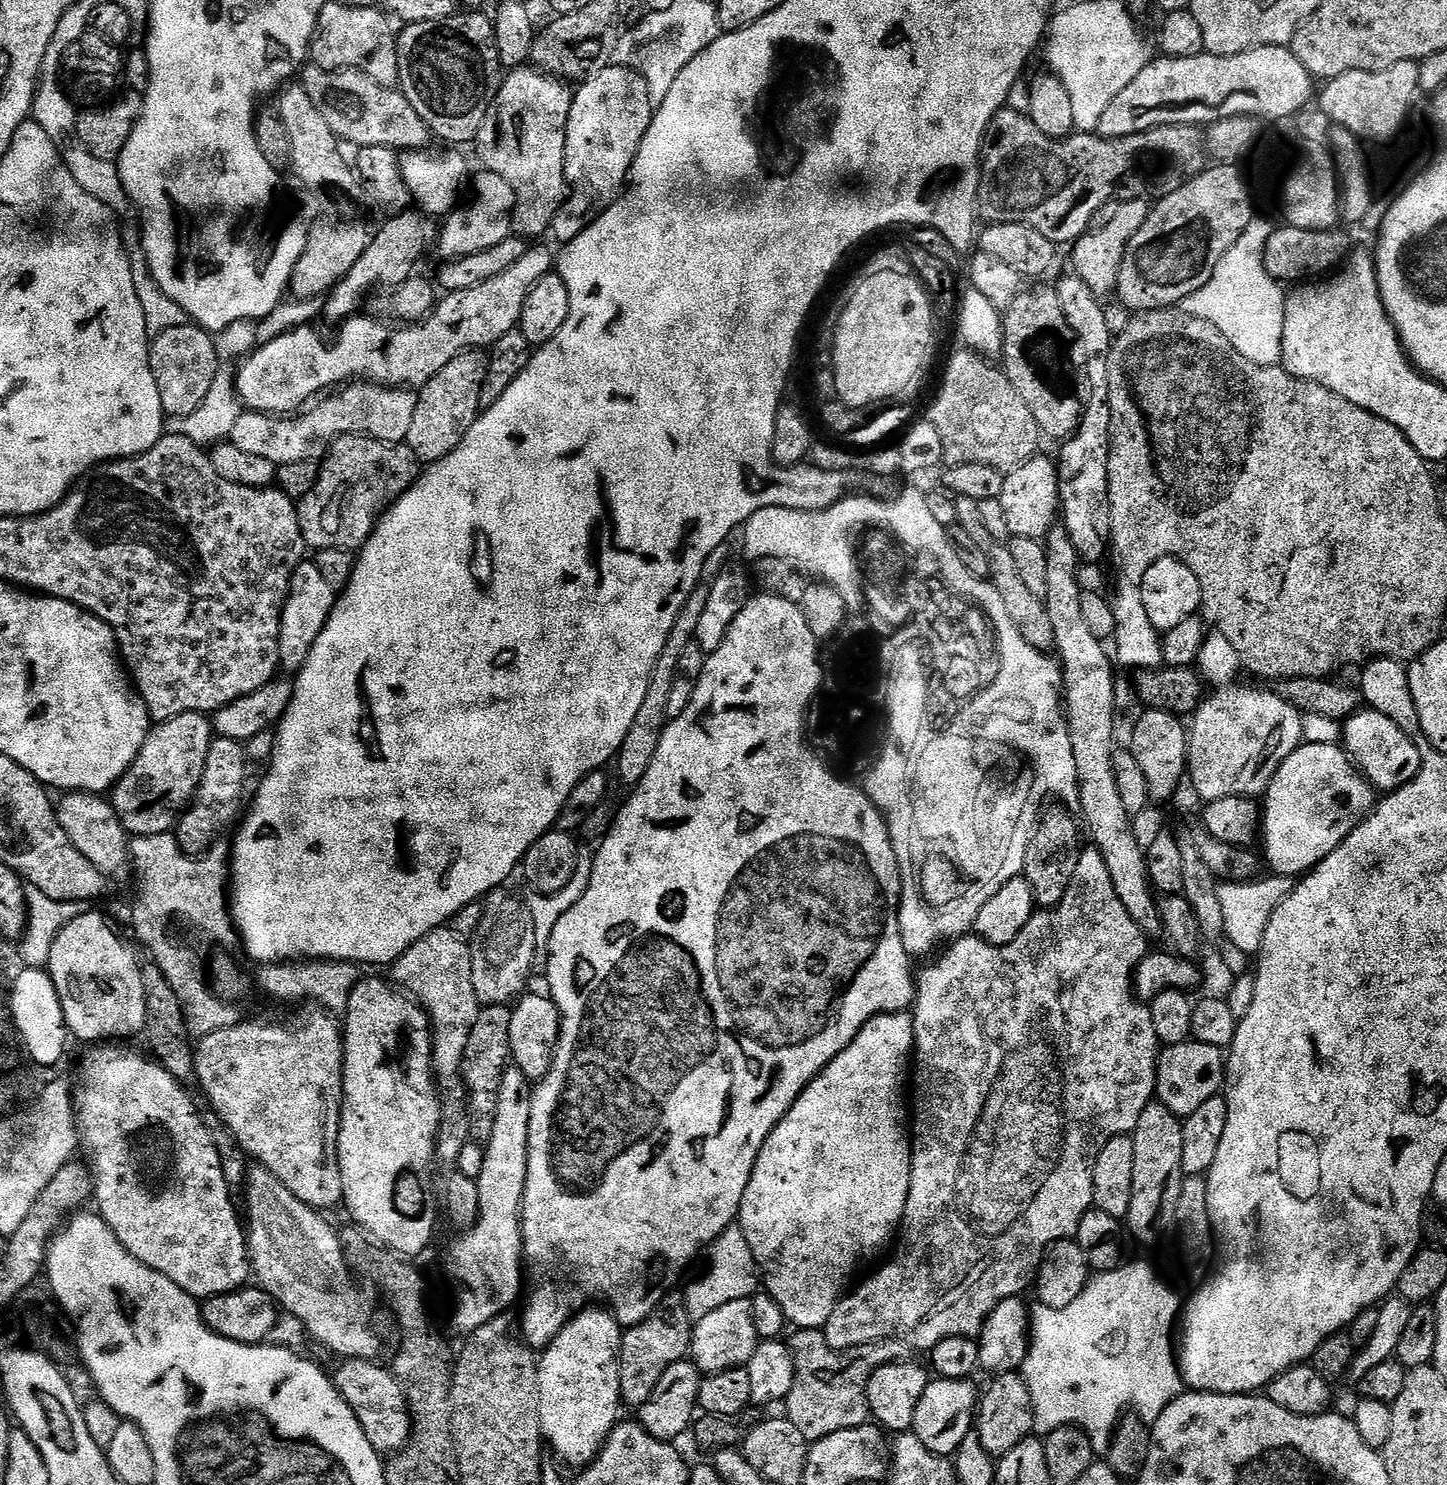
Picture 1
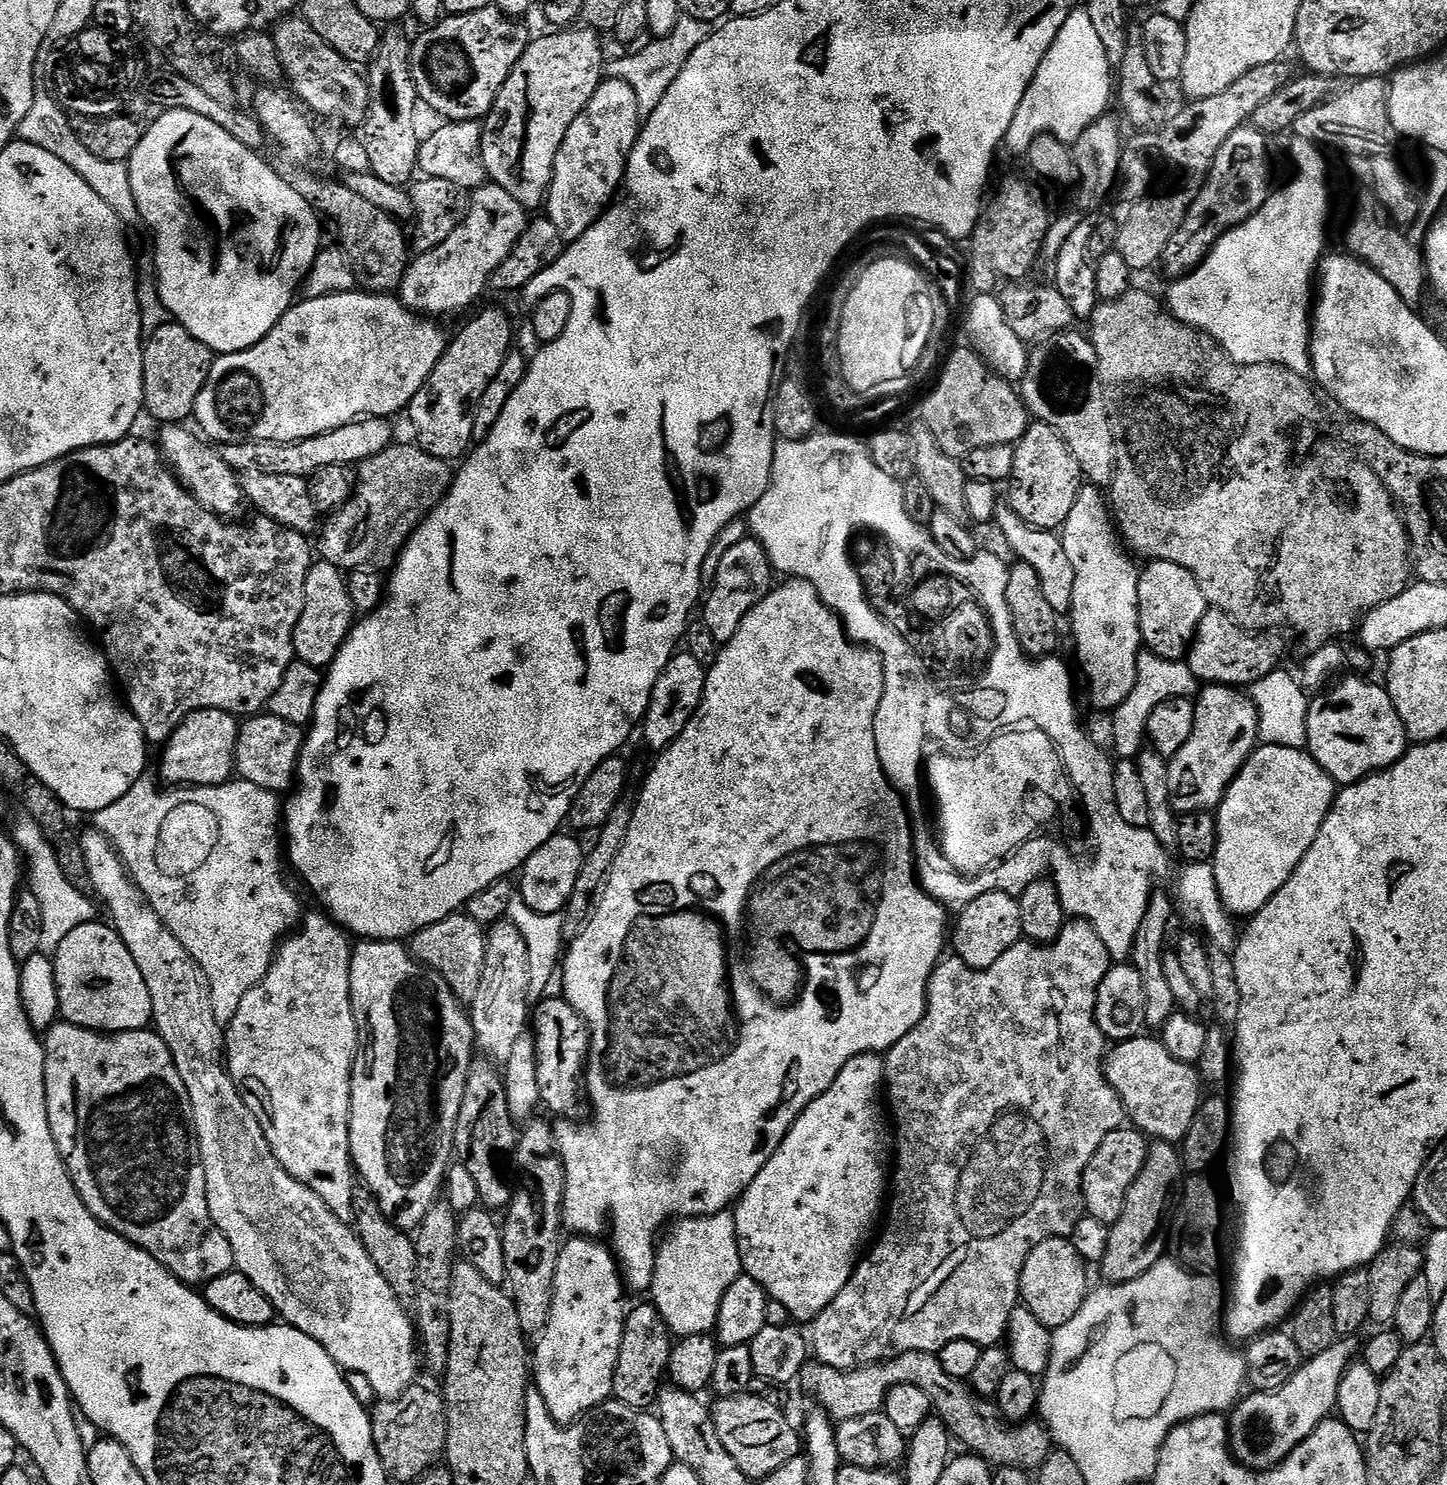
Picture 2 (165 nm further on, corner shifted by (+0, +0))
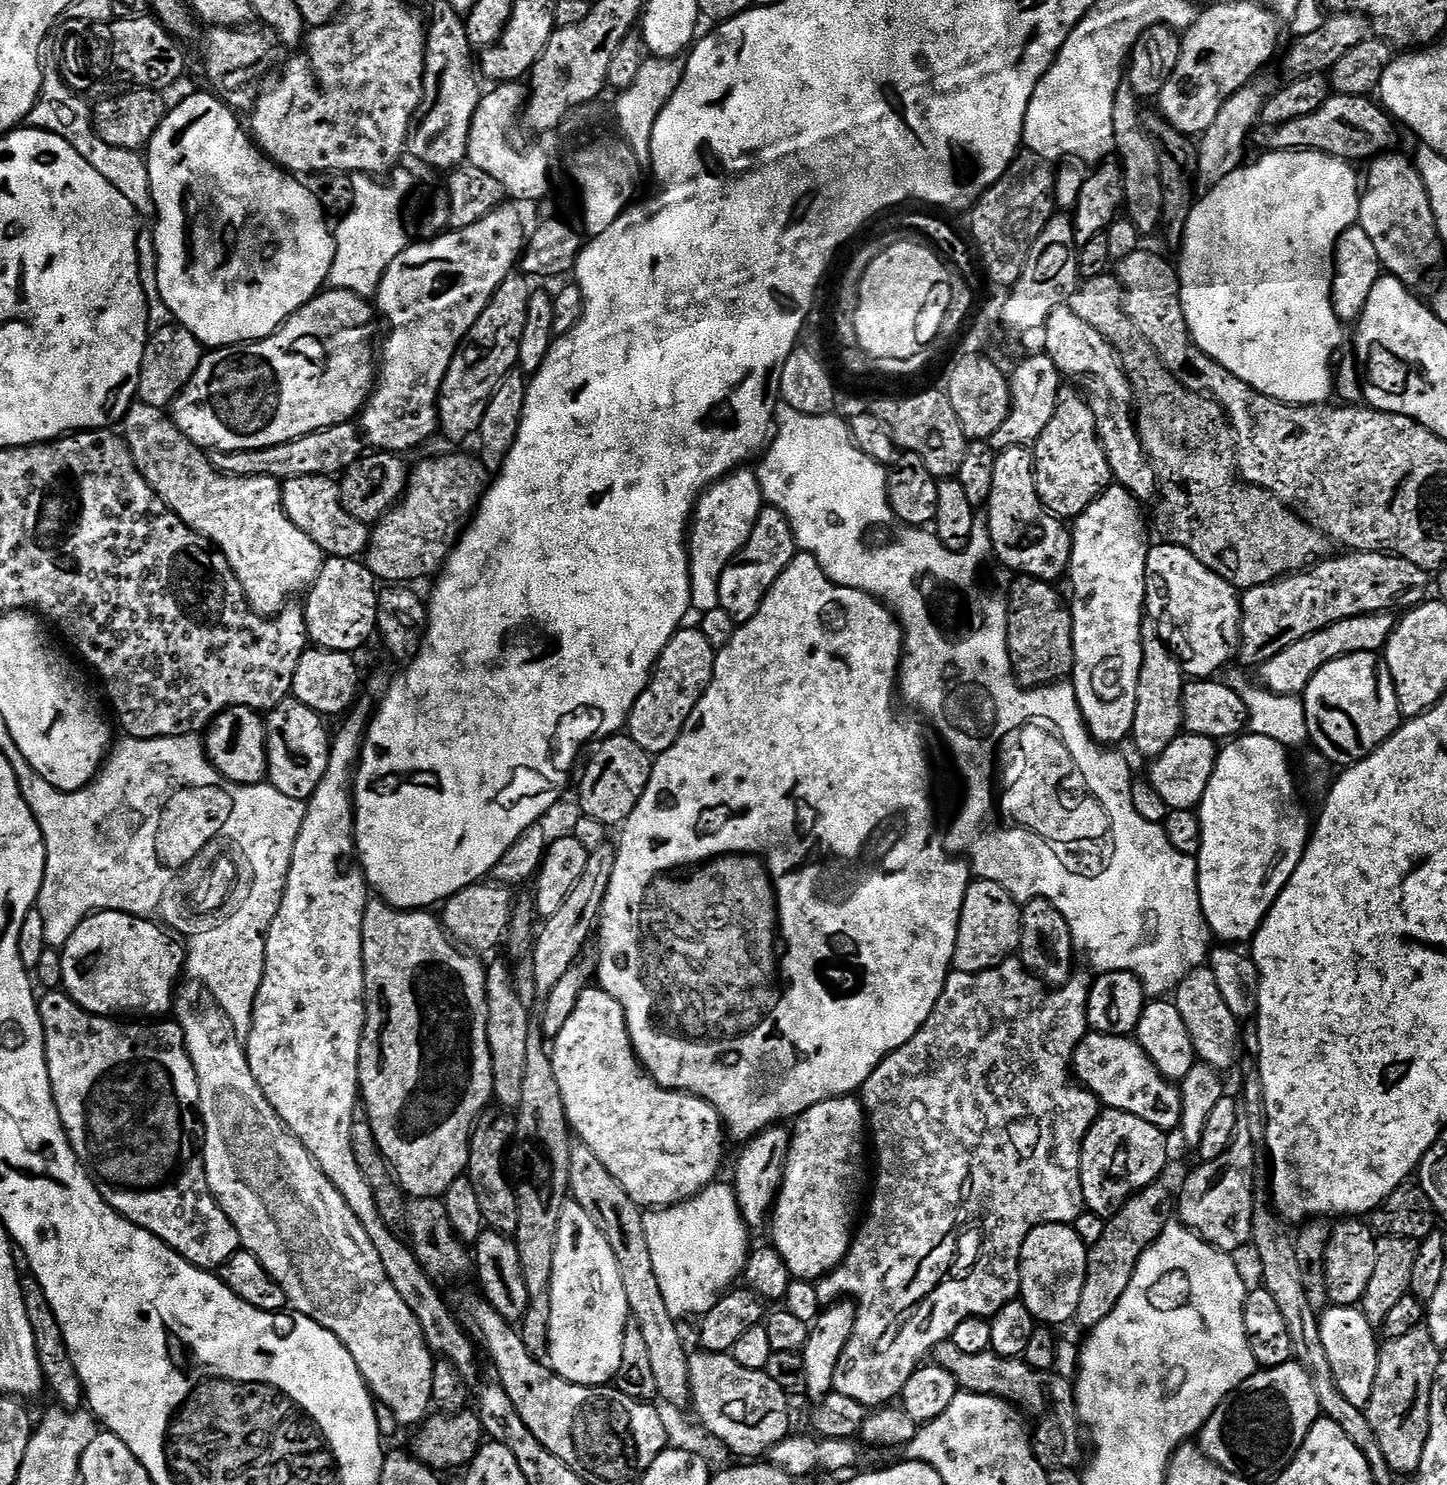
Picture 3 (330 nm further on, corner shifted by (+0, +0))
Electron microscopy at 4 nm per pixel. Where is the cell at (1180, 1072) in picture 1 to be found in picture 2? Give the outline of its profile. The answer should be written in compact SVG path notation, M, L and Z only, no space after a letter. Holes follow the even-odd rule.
M1141 1034L1130 1038L1129 1040L1119 1041L1116 1048L1107 1053L1106 1071L1108 1080L1115 1086L1116 1091L1120 1093L1127 1111L1130 1113L1130 1120L1141 1132L1152 1138L1159 1138L1164 1142L1183 1141L1184 1135L1190 1130L1190 1124L1194 1122L1194 1114L1198 1114L1202 1093L1200 1093L1200 1084L1202 1085L1201 1073L1198 1071L1195 1063L1188 1064L1178 1059L1170 1052L1163 1039L1156 1040L1152 1034Z

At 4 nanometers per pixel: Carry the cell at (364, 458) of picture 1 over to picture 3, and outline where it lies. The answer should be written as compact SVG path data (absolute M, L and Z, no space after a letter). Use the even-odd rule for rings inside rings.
M475 455L440 456L413 467L400 503L371 529L366 567L377 581L388 586L404 586L416 582L412 580L435 577L447 564L489 483L490 473Z

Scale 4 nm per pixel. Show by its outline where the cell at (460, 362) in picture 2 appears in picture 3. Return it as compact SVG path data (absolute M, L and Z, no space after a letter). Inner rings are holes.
M519 270L512 271L502 281L496 293L490 298L486 310L482 310L478 322L474 322L467 338L454 354L450 370L446 370L446 378L440 387L440 396L436 399L436 415L439 431L445 432L452 440L464 440L467 436L475 437L479 433L482 414L486 414L488 400L502 382L502 378L506 378L506 374L517 367L519 343L522 341L522 330L526 325L527 307L530 306L530 298L534 291L533 285L528 284L531 284L529 277Z

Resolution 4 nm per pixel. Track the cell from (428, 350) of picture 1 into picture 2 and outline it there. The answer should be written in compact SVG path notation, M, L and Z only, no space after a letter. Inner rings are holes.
M355 290L334 293L332 296L304 298L293 303L285 316L276 323L274 330L270 330L270 334L262 338L262 342L241 352L225 352L217 355L212 361L212 369L206 378L206 386L202 386L202 394L198 396L196 403L194 420L200 423L199 431L209 441L220 440L221 445L234 444L242 440L274 440L292 444L295 440L309 440L323 432L338 430L338 426L346 426L351 420L357 418L369 416L392 418L395 417L395 412L403 413L411 404L414 394L422 390L426 378L430 378L434 366L442 358L444 351L448 349L450 336L436 325L439 323L435 319L409 308L403 299L396 297L395 300L394 297L395 295L392 294L377 294L371 290Z

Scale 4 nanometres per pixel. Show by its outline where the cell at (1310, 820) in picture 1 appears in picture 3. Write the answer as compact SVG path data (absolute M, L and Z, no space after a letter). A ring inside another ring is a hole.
M1241 734L1227 741L1216 753L1216 769L1198 805L1202 842L1195 858L1202 914L1209 933L1228 946L1247 945L1256 935L1308 845L1310 816L1308 820L1300 805L1288 754L1289 749L1273 738Z

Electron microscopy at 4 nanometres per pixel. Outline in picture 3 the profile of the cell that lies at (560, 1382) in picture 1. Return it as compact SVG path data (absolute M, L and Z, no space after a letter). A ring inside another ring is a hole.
M567 1199L560 1211L558 1218L558 1232L554 1242L554 1264L552 1266L552 1277L550 1278L550 1346L548 1347L547 1363L557 1376L561 1376L566 1382L578 1386L590 1386L591 1388L602 1388L611 1385L618 1374L618 1366L622 1366L622 1338L626 1334L626 1326L630 1323L628 1314L628 1303L626 1302L626 1290L622 1290L622 1274L618 1274L618 1262L614 1259L614 1250L610 1250L610 1242L602 1235L602 1230L594 1226L590 1214L578 1206L574 1199Z

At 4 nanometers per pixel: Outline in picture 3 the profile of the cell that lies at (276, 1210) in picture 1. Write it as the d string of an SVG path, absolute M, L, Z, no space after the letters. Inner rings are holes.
M188 982L185 988L183 985L177 991L174 1001L174 1020L175 1023L180 1025L184 1035L184 1049L190 1054L190 1062L194 1062L194 1074L198 1074L198 1094L200 1095L198 1111L200 1120L204 1124L202 1151L206 1182L210 1186L212 1196L218 1202L218 1206L226 1214L226 1218L230 1218L234 1230L238 1230L241 1249L254 1254L254 1258L258 1258L258 1262L262 1262L266 1274L270 1274L270 1278L274 1278L274 1282L278 1282L278 1286L282 1286L288 1304L295 1311L302 1313L314 1322L318 1322L344 1343L346 1350L350 1350L350 1354L354 1358L358 1370L364 1376L365 1382L368 1383L369 1392L381 1405L384 1403L388 1407L389 1414L398 1423L413 1424L413 1426L423 1424L433 1407L431 1378L434 1357L428 1348L428 1344L424 1341L422 1326L418 1326L418 1318L414 1318L414 1314L410 1314L410 1306L406 1306L406 1302L402 1302L398 1290L394 1290L394 1282L390 1282L390 1278L386 1278L386 1270L382 1267L382 1258L378 1258L378 1250L374 1250L370 1238L366 1238L366 1230L361 1226L359 1218L354 1214L354 1210L350 1210L350 1206L346 1206L342 1194L336 1189L334 1182L330 1182L330 1178L326 1178L324 1171L316 1165L314 1158L306 1150L306 1146L302 1146L302 1142L298 1142L296 1135L288 1131L287 1126L282 1122L282 1118L278 1118L278 1114L274 1110L274 1106L270 1106L266 1094L262 1094L262 1086L258 1086L258 1082L250 1070L245 1045L241 1041L240 1044L236 1041L237 1025L233 1024L230 1018L226 1018L226 1014L216 1005L216 1000L212 995L199 983Z

